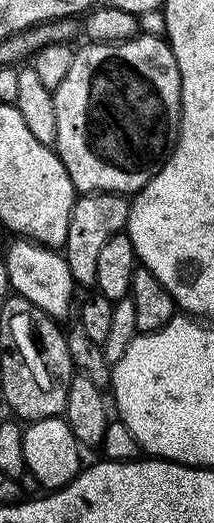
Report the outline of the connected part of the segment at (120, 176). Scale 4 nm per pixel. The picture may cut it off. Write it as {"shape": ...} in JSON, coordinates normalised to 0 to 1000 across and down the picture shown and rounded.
{"shape":[[[650,65],[621,76],[570,76],[551,84],[407,82],[402,92],[364,92],[346,101],[346,117],[318,132],[318,143],[280,164],[248,170],[252,203],[262,214],[262,264],[252,275],[271,300],[299,310],[318,333],[336,340],[350,361],[369,369],[411,367],[542,367],[556,371],[621,371],[701,346],[757,321],[813,285],[813,272],[832,266],[832,229],[850,224],[850,159],[841,134],[822,126],[822,111],[804,103],[790,82],[752,69],[682,69]]]}

